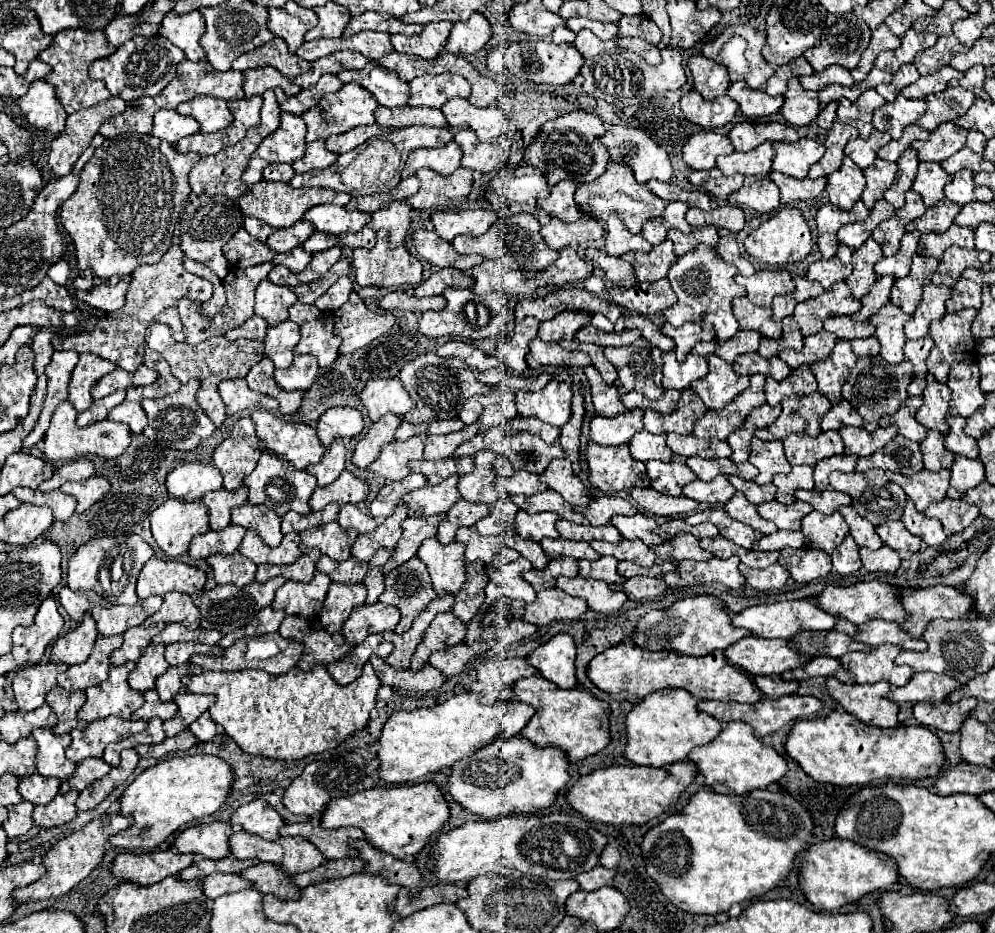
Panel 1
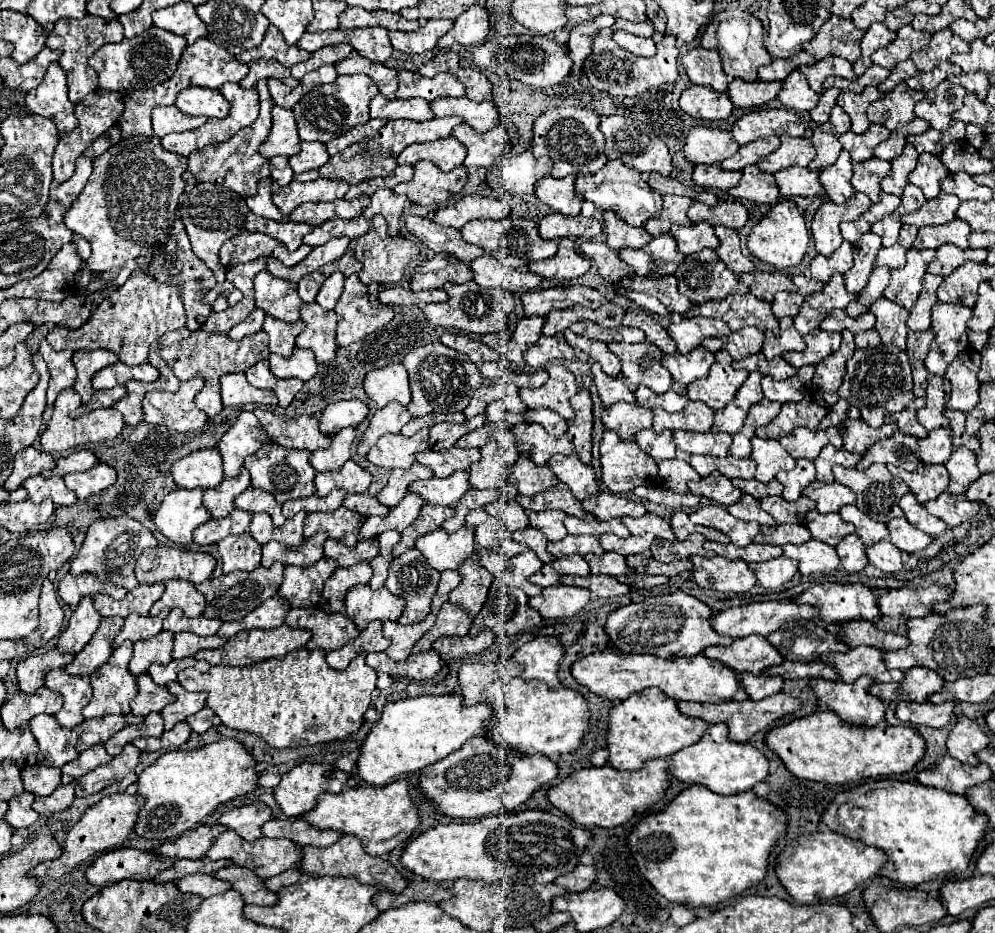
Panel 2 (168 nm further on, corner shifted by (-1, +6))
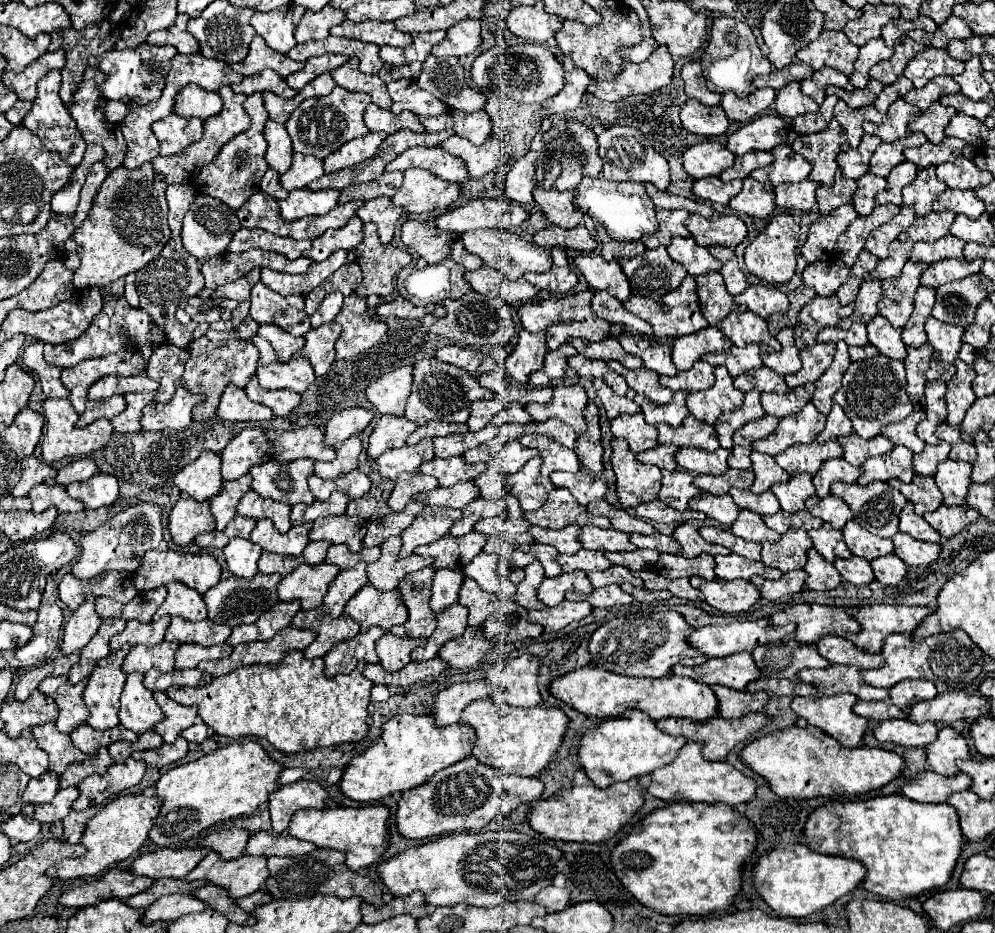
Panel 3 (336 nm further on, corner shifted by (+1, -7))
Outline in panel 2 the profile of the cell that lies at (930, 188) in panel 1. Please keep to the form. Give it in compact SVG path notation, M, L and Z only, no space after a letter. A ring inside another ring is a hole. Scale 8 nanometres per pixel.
M922 153L918 167L910 173L910 183L918 185L924 191L926 199L934 199L940 193L940 181L948 175L948 169L942 165L940 157Z

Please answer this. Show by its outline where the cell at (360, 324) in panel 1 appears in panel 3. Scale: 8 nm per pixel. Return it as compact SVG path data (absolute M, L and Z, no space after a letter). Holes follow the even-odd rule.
M350 294L344 298L342 310L334 318L342 326L340 338L336 342L336 358L346 360L358 356L360 352L374 346L388 330L386 322L372 320L366 310L366 298Z

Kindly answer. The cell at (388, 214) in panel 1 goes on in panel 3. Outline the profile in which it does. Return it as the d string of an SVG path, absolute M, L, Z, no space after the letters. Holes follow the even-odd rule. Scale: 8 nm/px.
M378 196L378 198L366 200L364 206L360 210L356 210L356 216L362 222L374 222L378 226L378 236L380 236L380 240L384 244L388 244L392 240L396 222L398 222L398 218L402 214L404 214L404 210L394 206L390 202L390 198L386 198L386 196Z

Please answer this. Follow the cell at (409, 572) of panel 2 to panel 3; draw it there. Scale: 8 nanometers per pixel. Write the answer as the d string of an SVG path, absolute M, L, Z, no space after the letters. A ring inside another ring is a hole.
M424 568L408 574L400 582L402 600L410 612L408 620L402 626L394 626L390 632L400 638L428 638L436 628L436 618L430 608L430 588L432 588L434 570Z

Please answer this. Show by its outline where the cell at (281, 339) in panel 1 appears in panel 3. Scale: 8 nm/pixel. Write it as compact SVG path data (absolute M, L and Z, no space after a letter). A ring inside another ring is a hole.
M262 324L258 328L258 336L266 338L272 344L280 362L288 362L304 346L304 338L294 338L276 324Z

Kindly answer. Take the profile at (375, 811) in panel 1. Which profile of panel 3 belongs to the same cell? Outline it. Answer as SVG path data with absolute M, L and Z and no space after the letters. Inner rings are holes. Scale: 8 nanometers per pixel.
M358 806L358 808L322 808L322 810L298 810L288 832L294 838L312 842L318 848L332 848L346 854L346 866L354 872L364 870L388 848L384 838L384 822L388 820L386 806Z

